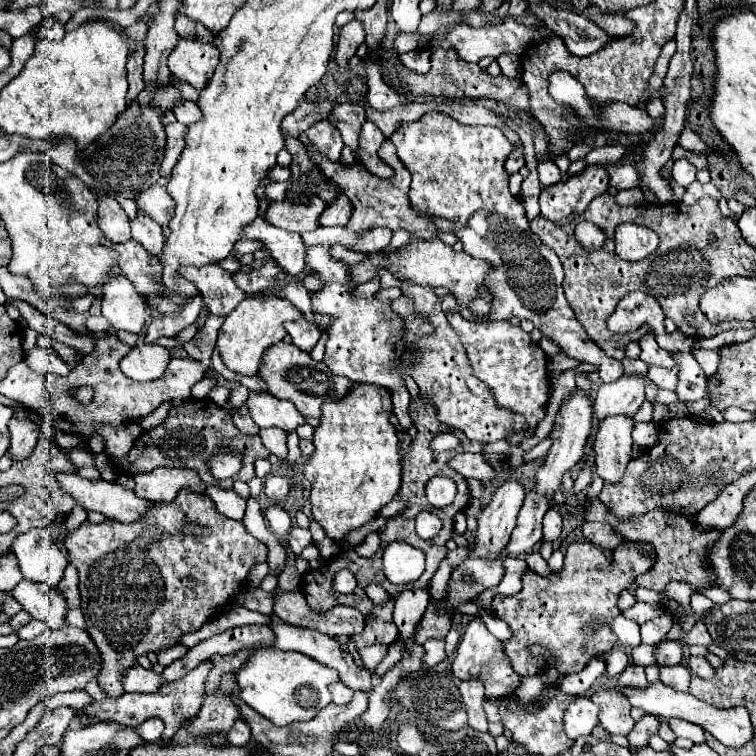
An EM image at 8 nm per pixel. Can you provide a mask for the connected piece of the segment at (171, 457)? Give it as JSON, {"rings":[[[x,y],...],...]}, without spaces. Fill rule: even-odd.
{"rings":[[[191,399],[191,401],[185,401],[183,407],[171,407],[165,423],[143,433],[135,441],[129,455],[121,463],[117,463],[115,469],[135,475],[135,473],[153,471],[157,467],[185,467],[185,469],[195,469],[199,473],[199,477],[203,481],[207,481],[209,485],[219,485],[221,489],[231,489],[235,477],[217,481],[209,473],[209,459],[223,447],[223,441],[231,441],[231,447],[239,449],[243,455],[243,467],[237,475],[237,479],[241,479],[241,481],[249,481],[251,477],[255,477],[253,463],[257,459],[269,457],[269,451],[263,447],[261,437],[259,435],[249,437],[249,435],[239,433],[239,429],[231,421],[231,413],[227,409],[217,407],[211,399]]]}

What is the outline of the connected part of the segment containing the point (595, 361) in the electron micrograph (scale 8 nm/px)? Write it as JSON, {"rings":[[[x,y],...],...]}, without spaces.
{"rings":[[[433,111],[415,123],[405,123],[393,133],[391,141],[397,147],[401,163],[411,173],[411,207],[419,213],[453,221],[451,233],[463,243],[463,251],[489,261],[493,267],[493,271],[487,273],[493,307],[485,321],[509,317],[529,319],[565,355],[581,363],[597,365],[603,383],[617,381],[623,375],[621,361],[607,357],[575,319],[561,289],[565,273],[559,257],[531,233],[523,203],[509,191],[505,161],[515,145],[503,131],[493,125],[461,125],[455,119]]]}

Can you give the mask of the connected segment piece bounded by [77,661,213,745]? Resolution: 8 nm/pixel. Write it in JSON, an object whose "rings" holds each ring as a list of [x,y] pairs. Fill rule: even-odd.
{"rings":[[[203,661],[197,669],[193,669],[191,673],[187,673],[185,677],[181,677],[179,681],[167,683],[163,685],[163,689],[159,693],[145,693],[145,695],[123,695],[117,699],[103,699],[103,701],[93,701],[89,705],[85,705],[83,709],[79,709],[77,713],[87,713],[87,717],[91,717],[91,723],[97,721],[117,721],[121,725],[129,725],[129,727],[137,727],[141,725],[145,719],[149,717],[159,717],[165,723],[165,731],[163,731],[163,741],[159,745],[171,745],[173,743],[173,735],[195,717],[195,713],[199,713],[201,705],[203,705],[203,691],[205,691],[205,677],[211,671],[211,661]]]}

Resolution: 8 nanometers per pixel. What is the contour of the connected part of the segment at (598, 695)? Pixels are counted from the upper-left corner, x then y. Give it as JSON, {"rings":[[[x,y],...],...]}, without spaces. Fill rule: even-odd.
{"rings":[[[601,689],[591,695],[591,701],[599,705],[599,725],[611,735],[627,735],[635,721],[631,719],[631,703],[623,693],[615,689]]]}

